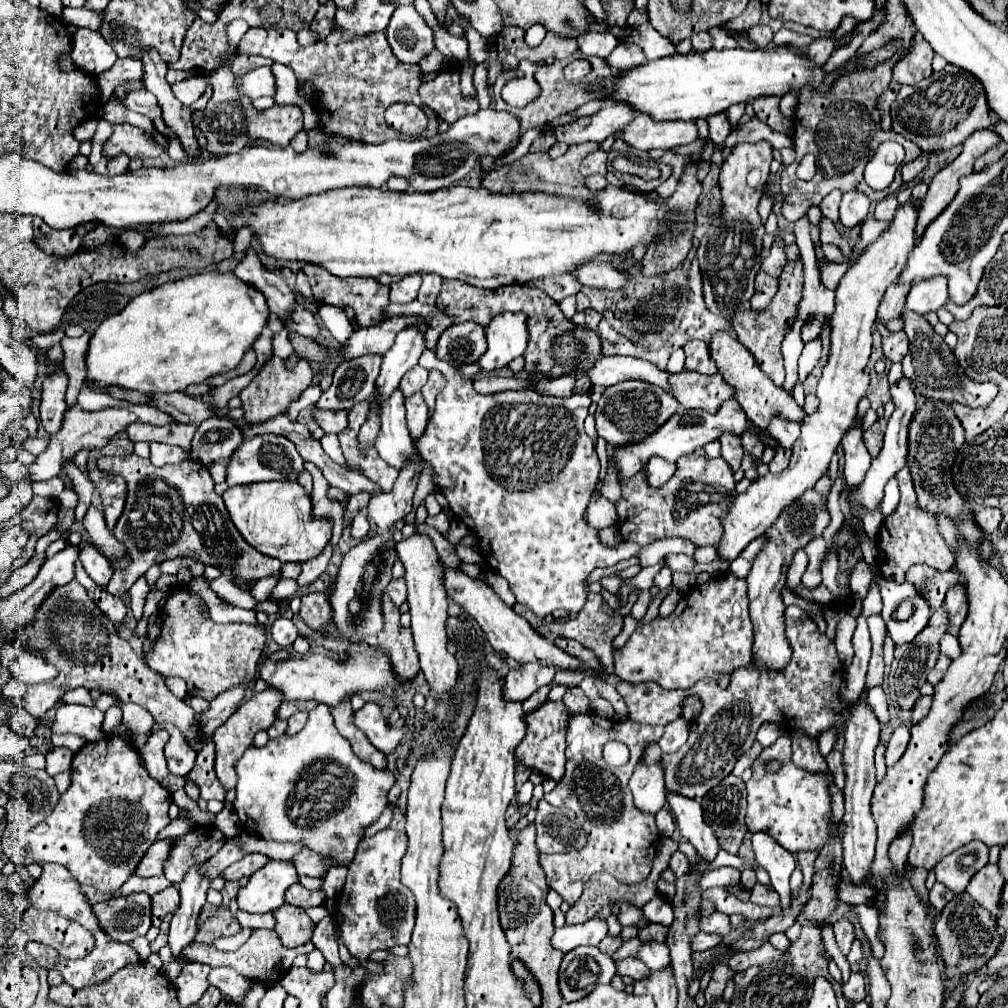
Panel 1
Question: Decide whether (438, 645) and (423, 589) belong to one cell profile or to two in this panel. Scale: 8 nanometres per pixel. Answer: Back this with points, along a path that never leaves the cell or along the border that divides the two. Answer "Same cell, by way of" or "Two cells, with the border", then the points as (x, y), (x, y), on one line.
Same cell, by way of (432, 624)

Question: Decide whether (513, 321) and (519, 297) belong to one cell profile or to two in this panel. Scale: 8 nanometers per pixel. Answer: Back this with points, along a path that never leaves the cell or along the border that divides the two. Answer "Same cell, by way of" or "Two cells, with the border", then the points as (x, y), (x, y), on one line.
Two cells, with the border (487, 327), (490, 324), (490, 319), (495, 318), (499, 314), (505, 312), (525, 313), (529, 329), (527, 346)

